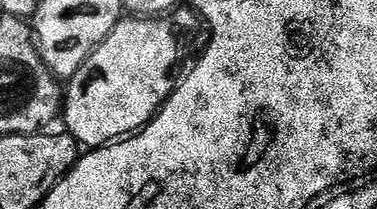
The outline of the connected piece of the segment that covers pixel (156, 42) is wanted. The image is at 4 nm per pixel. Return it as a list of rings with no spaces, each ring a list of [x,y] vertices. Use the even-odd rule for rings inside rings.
[[[164,17],[121,18],[116,28],[96,46],[96,50],[80,66],[75,77],[67,80],[62,104],[62,123],[64,119],[68,126],[65,127],[67,134],[71,135],[81,148],[107,147],[109,143],[136,134],[155,117],[162,104],[172,95],[172,74],[180,63],[180,39],[168,21]]]

